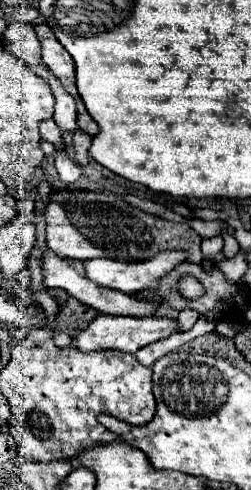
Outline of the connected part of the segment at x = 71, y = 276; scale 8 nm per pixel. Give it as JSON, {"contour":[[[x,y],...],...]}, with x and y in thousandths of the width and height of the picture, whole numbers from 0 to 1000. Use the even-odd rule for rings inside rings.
{"contour":[[[179,508],[179,516],[163,520],[163,545],[171,545],[171,582],[187,590],[259,590],[275,602],[291,602],[323,618],[339,618],[339,622],[355,622],[355,627],[371,627],[402,639],[530,643],[530,647],[570,647],[578,643],[578,647],[594,647],[594,643],[618,643],[618,635],[625,635],[625,622],[602,618],[602,614],[538,614],[522,602],[498,602],[498,598],[458,594],[458,590],[418,590],[418,586],[394,586],[386,578],[355,573],[339,565],[339,549],[331,549],[323,533],[259,529],[259,524],[235,524],[211,512]]]}

